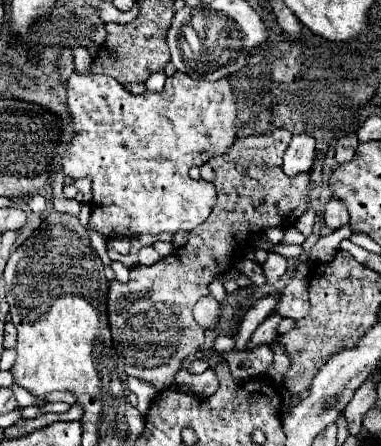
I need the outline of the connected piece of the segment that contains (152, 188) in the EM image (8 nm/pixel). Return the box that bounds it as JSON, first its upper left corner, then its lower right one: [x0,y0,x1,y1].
[62,72,236,240]

